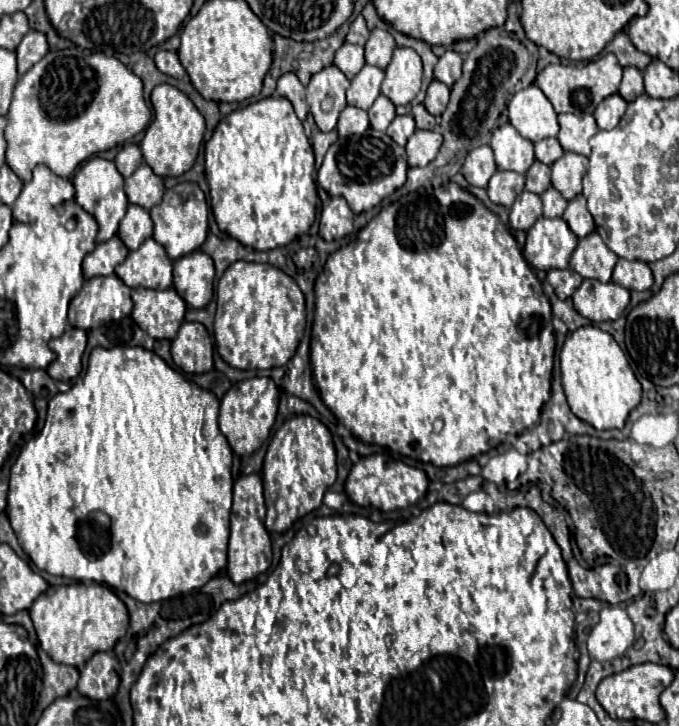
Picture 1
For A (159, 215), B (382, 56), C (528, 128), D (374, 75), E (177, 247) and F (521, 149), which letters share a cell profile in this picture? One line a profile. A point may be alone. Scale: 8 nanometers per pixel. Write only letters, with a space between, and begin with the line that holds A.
A E
B
C
D
F

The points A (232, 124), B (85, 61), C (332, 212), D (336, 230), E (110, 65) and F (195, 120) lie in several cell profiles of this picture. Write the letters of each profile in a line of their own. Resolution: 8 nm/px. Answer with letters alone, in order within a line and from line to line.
A
B E
C D
F

